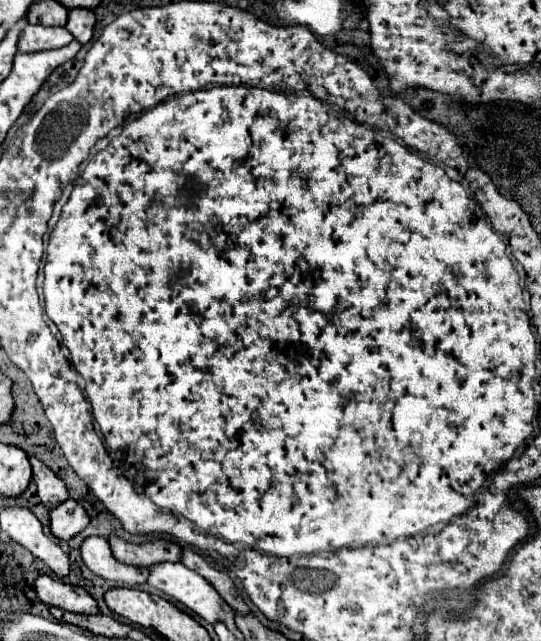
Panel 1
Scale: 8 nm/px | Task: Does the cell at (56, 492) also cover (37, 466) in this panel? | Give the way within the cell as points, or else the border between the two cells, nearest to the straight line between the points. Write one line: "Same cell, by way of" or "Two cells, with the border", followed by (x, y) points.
Same cell, by way of (50, 478)

